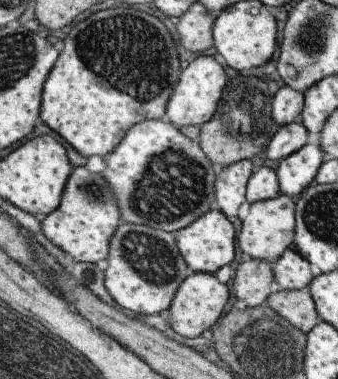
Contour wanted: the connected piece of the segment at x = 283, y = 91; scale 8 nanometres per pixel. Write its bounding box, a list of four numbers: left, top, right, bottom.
[271,85,304,126]

